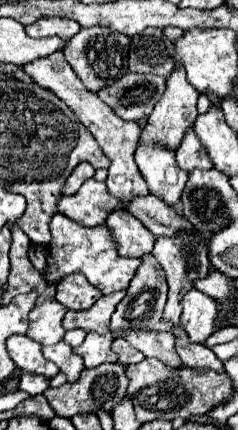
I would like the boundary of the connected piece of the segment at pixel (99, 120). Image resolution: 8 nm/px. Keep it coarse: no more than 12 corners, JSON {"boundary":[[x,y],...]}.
{"boundary":[[63,52],[23,70],[75,112],[111,160],[121,204],[147,196],[135,164],[139,124],[83,86]]}

